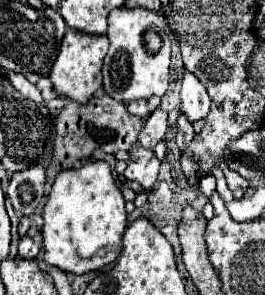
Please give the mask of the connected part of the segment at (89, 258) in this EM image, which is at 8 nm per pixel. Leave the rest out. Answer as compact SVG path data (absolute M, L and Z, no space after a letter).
M92 160L78 170L62 170L44 206L44 262L62 272L88 274L112 264L122 252L122 236L128 226L124 196L118 190L110 166Z

